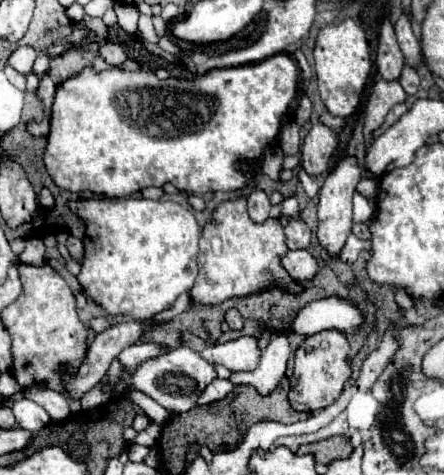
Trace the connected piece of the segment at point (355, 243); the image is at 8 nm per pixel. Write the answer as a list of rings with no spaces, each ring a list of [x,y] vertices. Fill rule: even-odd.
[[[349,234],[345,246],[343,246],[341,252],[339,252],[339,258],[341,258],[343,262],[347,262],[347,264],[353,264],[353,262],[357,260],[357,256],[359,256],[361,250],[363,250],[363,242],[361,242],[355,234]]]

